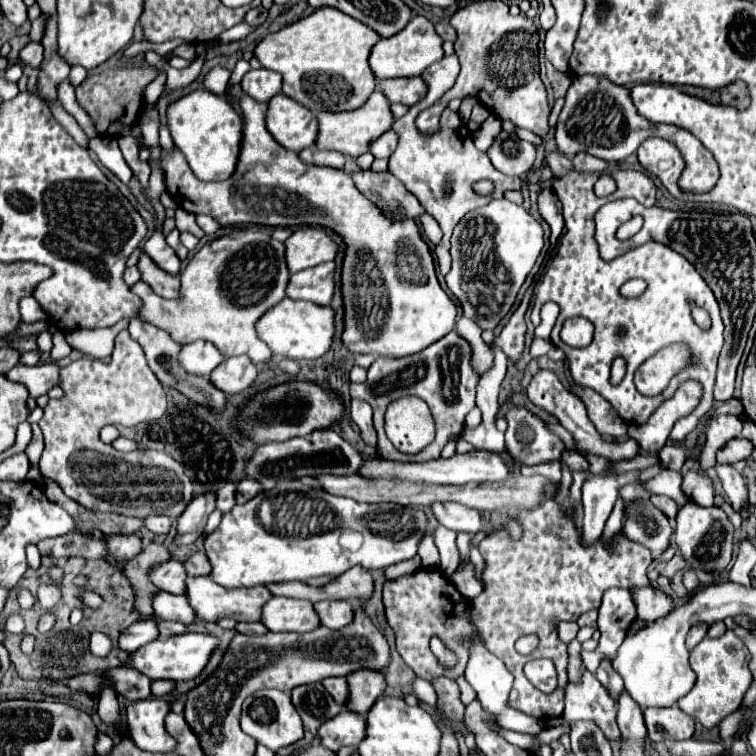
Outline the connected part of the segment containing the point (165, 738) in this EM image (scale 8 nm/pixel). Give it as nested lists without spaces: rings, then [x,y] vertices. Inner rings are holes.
[[[148,698],[130,704],[126,708],[126,726],[134,746],[146,752],[170,752],[174,740],[164,730],[166,714],[168,702],[162,698]]]

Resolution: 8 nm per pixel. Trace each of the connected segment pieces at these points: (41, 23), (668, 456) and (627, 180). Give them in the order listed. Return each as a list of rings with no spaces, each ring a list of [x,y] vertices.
[[[40,14],[40,18],[32,20],[32,26],[30,26],[30,40],[32,42],[42,42],[44,30],[46,30],[46,20],[48,20],[48,14]]]
[[[664,446],[660,450],[660,466],[662,468],[670,468],[670,464],[684,464],[686,460],[686,450],[682,446]]]
[[[614,170],[608,174],[616,180],[618,190],[614,192],[614,200],[618,198],[636,198],[640,204],[647,208],[654,206],[656,202],[656,184],[650,176],[638,170]]]

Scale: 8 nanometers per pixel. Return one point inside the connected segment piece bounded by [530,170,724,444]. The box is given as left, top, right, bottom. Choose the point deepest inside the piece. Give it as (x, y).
(579, 281)

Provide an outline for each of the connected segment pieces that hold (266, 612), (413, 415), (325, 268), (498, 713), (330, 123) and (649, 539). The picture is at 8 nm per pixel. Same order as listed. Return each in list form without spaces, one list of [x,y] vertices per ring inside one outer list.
[[[270,598],[262,606],[260,622],[272,632],[310,632],[320,624],[310,602],[292,598]]]
[[[402,396],[386,410],[386,436],[404,454],[416,454],[432,442],[434,420],[428,404],[415,396]]]
[[[334,262],[318,264],[290,276],[286,296],[304,298],[318,306],[328,306],[334,294]]]
[[[474,634],[470,638],[472,648],[470,648],[470,660],[466,666],[466,680],[470,682],[470,686],[476,690],[480,704],[484,706],[484,710],[492,712],[498,720],[498,724],[506,730],[514,730],[514,732],[524,732],[524,734],[540,734],[542,732],[542,722],[534,716],[528,716],[524,712],[518,712],[508,705],[509,694],[512,690],[512,674],[506,670],[504,662],[500,658],[496,658],[494,654],[490,654],[484,644],[482,644],[482,636]]]
[[[376,88],[366,104],[362,104],[356,110],[348,112],[320,112],[318,114],[318,138],[316,148],[320,150],[336,150],[348,156],[360,156],[370,150],[370,144],[392,126],[392,112],[390,102],[384,98],[384,94]]]
[[[634,500],[626,502],[622,534],[628,540],[646,546],[654,556],[658,556],[670,546],[668,540],[672,536],[672,528],[668,516],[664,516],[664,512],[650,500]]]

